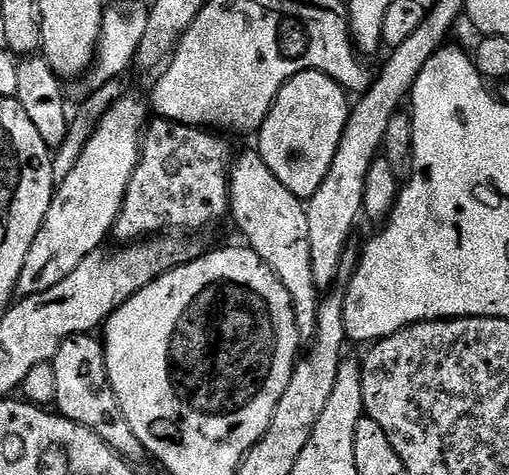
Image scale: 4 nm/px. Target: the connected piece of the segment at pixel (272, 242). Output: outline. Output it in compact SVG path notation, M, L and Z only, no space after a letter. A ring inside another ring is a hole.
M255 148L237 156L228 174L228 204L231 220L236 220L247 248L253 249L278 275L282 287L290 291L290 303L294 307L296 326L301 342L311 342L316 333L316 306L320 304L321 290L314 283L314 271L310 268L310 231L306 224L306 205L290 190L282 187L266 167L262 155Z

